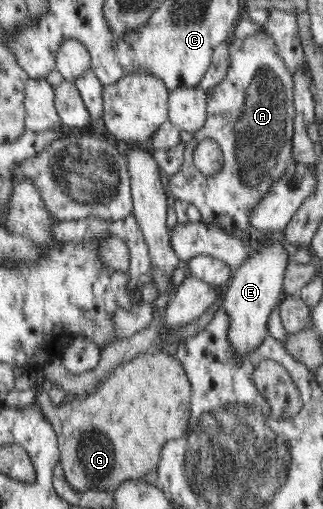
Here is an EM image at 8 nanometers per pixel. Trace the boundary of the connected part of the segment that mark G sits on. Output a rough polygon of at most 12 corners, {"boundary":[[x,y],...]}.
{"boundary":[[172,351],[114,368],[86,398],[34,404],[68,486],[114,491],[186,435]]}

